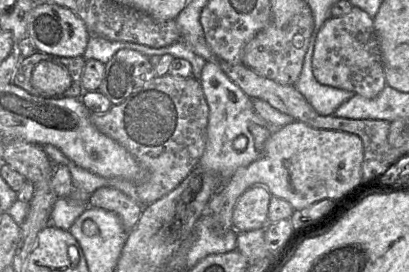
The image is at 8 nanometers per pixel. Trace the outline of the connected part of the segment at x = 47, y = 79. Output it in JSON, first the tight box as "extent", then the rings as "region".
{"extent":[32,61,72,95],"region":[[[41,61],[32,73],[32,85],[50,95],[65,92],[72,84],[72,77],[66,67],[51,61]]]}

